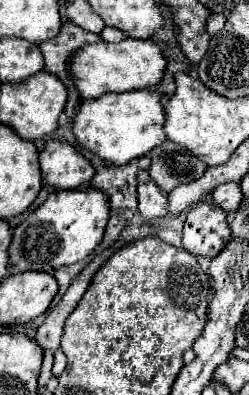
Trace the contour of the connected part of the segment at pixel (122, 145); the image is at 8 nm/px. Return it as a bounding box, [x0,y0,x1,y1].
[74,90,166,166]

